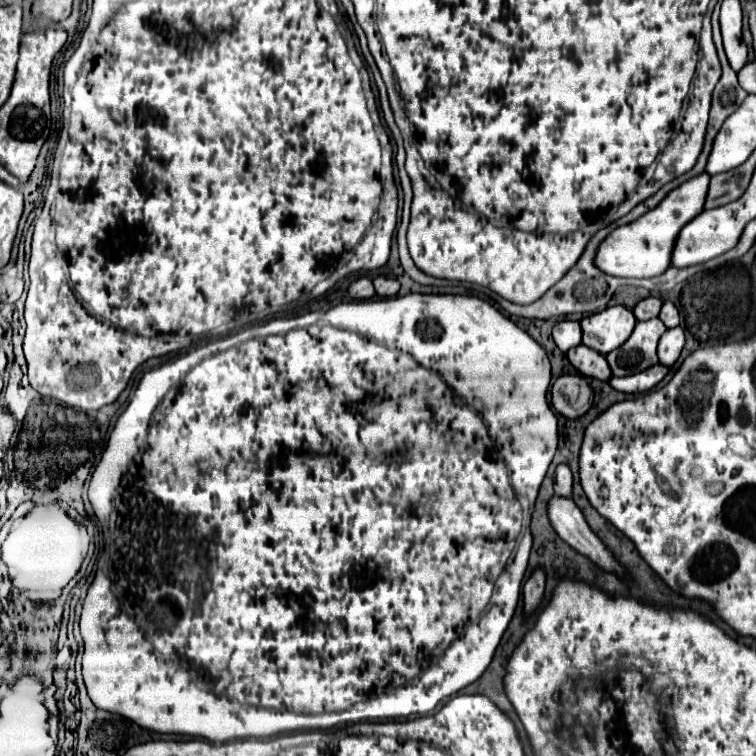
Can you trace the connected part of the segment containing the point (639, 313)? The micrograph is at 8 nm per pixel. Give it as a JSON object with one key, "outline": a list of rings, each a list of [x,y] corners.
{"outline":[[[646,297],[646,299],[642,299],[642,301],[634,307],[634,315],[636,315],[638,321],[646,321],[646,319],[658,317],[660,307],[662,307],[662,301],[660,301],[660,299],[656,299],[656,297]]]}

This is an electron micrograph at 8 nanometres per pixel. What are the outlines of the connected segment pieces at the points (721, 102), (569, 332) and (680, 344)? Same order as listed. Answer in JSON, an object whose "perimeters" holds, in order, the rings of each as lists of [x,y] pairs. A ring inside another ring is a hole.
{"perimeters":[[[[718,41],[718,57],[720,57],[720,63],[722,63],[722,77],[720,77],[720,81],[718,81],[714,93],[712,93],[712,109],[710,109],[710,121],[708,121],[708,129],[706,129],[706,141],[704,141],[702,155],[710,153],[712,141],[716,137],[716,133],[720,131],[722,123],[726,121],[728,115],[732,115],[742,105],[742,101],[748,95],[748,93],[744,93],[744,89],[740,89],[736,73],[728,65],[720,41]]],[[[564,319],[564,321],[556,323],[554,329],[552,329],[552,337],[554,337],[556,347],[562,353],[568,353],[572,347],[578,347],[582,343],[580,323],[578,321],[570,321],[570,319]]],[[[674,327],[674,329],[668,329],[664,333],[664,337],[660,339],[660,345],[658,345],[658,359],[660,363],[664,365],[674,365],[674,361],[680,357],[684,349],[684,331],[682,327]]]]}

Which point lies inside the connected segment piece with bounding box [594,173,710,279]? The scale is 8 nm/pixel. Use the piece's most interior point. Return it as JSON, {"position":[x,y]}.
{"position":[643,248]}

